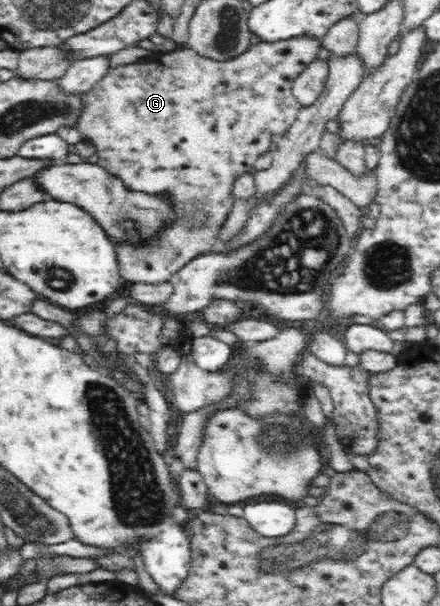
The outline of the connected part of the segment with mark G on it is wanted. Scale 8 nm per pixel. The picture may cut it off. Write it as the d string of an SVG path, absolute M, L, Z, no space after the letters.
M295 37L289 40L277 42L261 41L252 45L247 51L242 52L240 56L227 61L217 61L207 59L197 55L195 50L188 47L178 47L177 50L167 53L165 62L163 58L151 62L151 64L125 64L116 68L110 68L104 78L101 78L92 90L80 96L81 102L84 103L84 110L76 123L76 129L82 134L83 138L89 139L95 154L97 155L97 165L109 166L109 170L113 170L113 174L121 174L121 178L125 178L125 182L129 182L129 186L133 186L133 192L144 192L145 194L160 194L161 198L169 201L169 207L175 220L165 222L157 236L149 238L149 244L145 246L135 246L132 248L128 241L113 241L113 248L116 251L116 260L118 270L120 271L121 280L123 283L130 284L161 284L170 282L170 278L179 270L185 263L199 255L204 255L211 252L215 240L218 238L220 230L223 228L225 219L228 217L229 211L234 203L233 184L238 176L251 172L255 162L261 154L271 151L270 146L273 136L284 135L297 119L299 110L302 106L299 104L297 97L294 97L292 92L292 83L301 75L305 68L315 61L315 56L321 48L321 42L317 42L317 38L311 37Z

